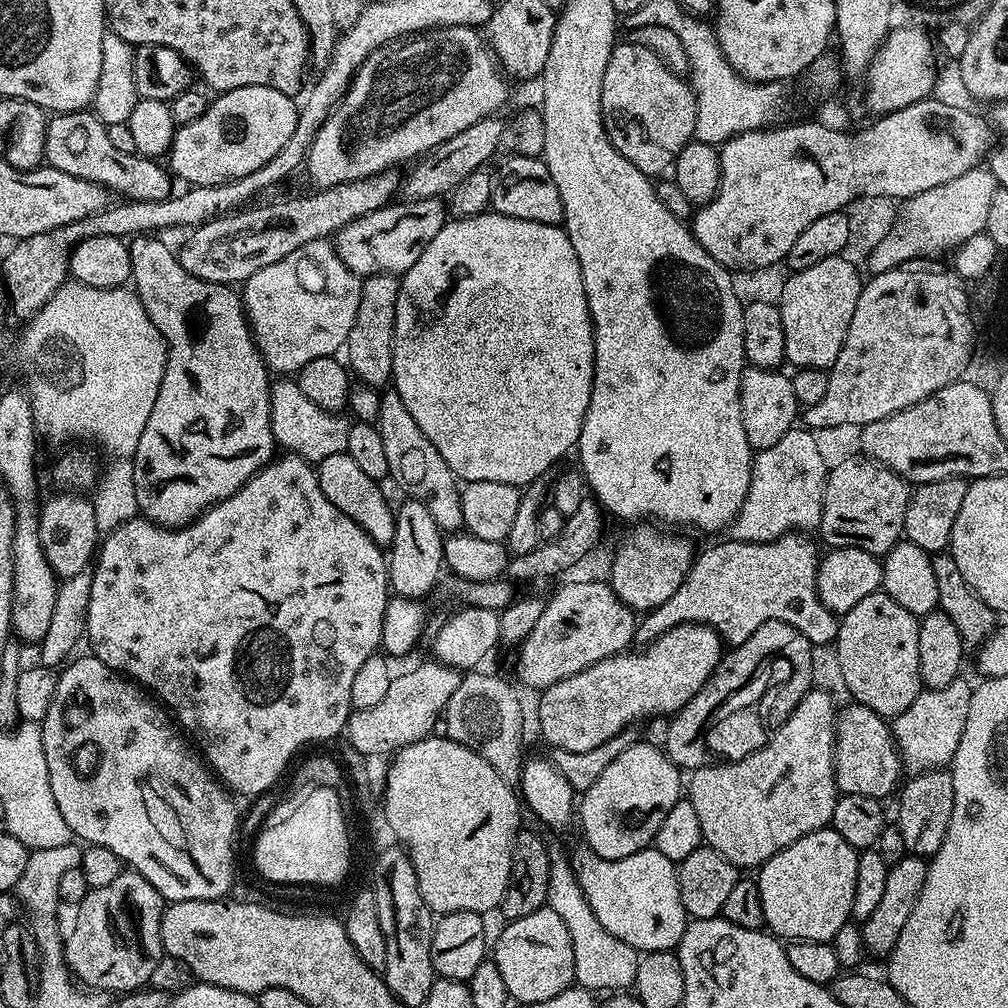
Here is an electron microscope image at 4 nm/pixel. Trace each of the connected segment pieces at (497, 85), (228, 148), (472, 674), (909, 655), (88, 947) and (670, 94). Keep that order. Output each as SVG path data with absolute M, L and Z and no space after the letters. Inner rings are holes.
M450 26L449 28L431 28L429 32L421 32L417 35L398 40L391 40L388 44L383 44L376 48L362 62L362 66L357 70L356 76L348 83L348 89L340 103L333 108L332 112L326 118L326 122L318 130L318 134L312 139L312 144L308 147L306 157L306 171L313 180L317 189L338 186L342 182L354 182L358 178L370 178L370 174L378 174L387 168L396 168L400 164L407 165L417 158L424 156L427 152L437 148L442 142L454 138L454 134L462 134L462 130L474 126L487 116L496 116L499 108L508 100L509 77L505 75L500 67L500 61L496 59L496 53L492 51L487 39L477 29L467 28L466 26Z
M242 86L238 90L221 92L215 99L202 118L194 118L194 122L177 127L174 142L168 147L167 167L173 177L185 180L183 183L188 186L218 186L222 182L234 182L234 178L246 178L246 174L254 174L254 170L262 170L262 166L290 142L290 134L296 129L297 101L282 94L282 90L270 90L270 86Z
M468 670L461 675L458 690L454 690L450 702L446 702L444 707L442 732L449 740L482 754L482 758L486 758L486 762L490 762L490 766L494 766L494 770L498 770L498 778L502 778L502 782L516 786L520 782L520 767L524 765L526 759L526 753L524 753L524 708L520 705L520 696L516 693L517 685L515 683L512 685L510 681L503 680L500 676L484 671Z
M878 591L862 598L858 606L843 613L839 617L834 649L836 660L840 663L839 679L843 680L847 695L862 706L870 706L879 716L895 718L902 714L918 698L922 690L920 671L918 670L918 634L920 620L910 614L910 610L902 610L894 598L890 598L884 591Z
M131 870L120 871L110 886L89 888L86 898L75 905L76 921L62 940L62 959L69 972L88 990L131 994L143 989L162 955L160 923L165 907L165 897Z
M620 42L612 49L606 74L602 74L602 114L604 129L618 154L634 162L642 174L660 178L694 138L696 99L691 83L681 73L672 72L654 49Z

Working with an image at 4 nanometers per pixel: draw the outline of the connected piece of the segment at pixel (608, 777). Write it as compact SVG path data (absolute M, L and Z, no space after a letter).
M637 742L632 744L626 750L622 750L622 754L618 754L618 758L614 758L614 762L610 762L610 766L606 766L606 770L602 770L602 774L598 774L598 782L594 782L594 786L590 786L582 793L578 800L578 824L580 820L580 828L582 839L585 844L589 844L594 850L594 854L598 854L607 860L617 860L618 858L626 858L630 854L642 851L643 848L649 847L655 841L658 826L662 826L662 818L666 818L666 814L670 814L670 810L682 799L682 772L677 768L676 764L664 753L663 747L659 743L643 744Z

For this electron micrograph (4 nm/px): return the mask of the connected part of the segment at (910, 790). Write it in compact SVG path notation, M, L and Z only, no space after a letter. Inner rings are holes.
M934 768L930 772L917 772L908 779L903 781L898 792L900 805L896 808L894 825L902 834L908 854L931 858L939 853L942 838L946 838L946 830L950 826L950 814L954 814L952 773L943 768Z

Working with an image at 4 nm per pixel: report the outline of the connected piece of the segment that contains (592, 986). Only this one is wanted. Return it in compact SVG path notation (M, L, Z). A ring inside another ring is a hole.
M553 859L548 883L547 907L562 918L566 930L570 930L570 942L574 946L575 983L588 989L593 994L616 994L628 990L636 983L640 956L622 938L614 938L598 918L594 918L594 910L590 910L590 902L582 894L582 886L578 886L578 878L568 864L567 859Z

